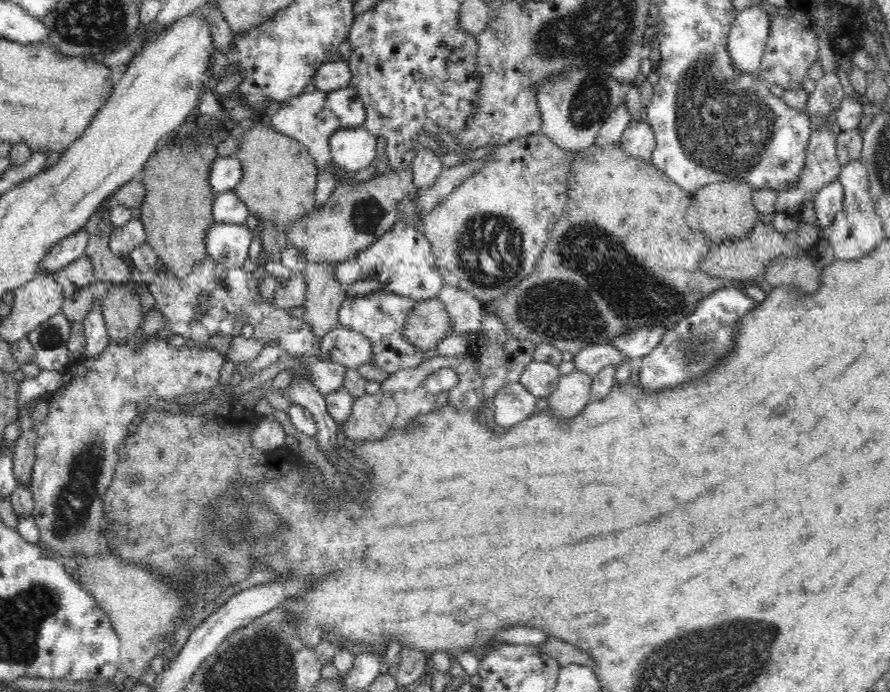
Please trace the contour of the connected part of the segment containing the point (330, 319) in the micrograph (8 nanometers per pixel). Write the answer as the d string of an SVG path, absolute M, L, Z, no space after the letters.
M308 263L304 267L307 294L302 319L321 340L339 323L338 313L347 293L334 275L334 265Z

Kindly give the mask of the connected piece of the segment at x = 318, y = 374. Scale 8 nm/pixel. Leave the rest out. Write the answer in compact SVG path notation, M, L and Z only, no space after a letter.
M313 360L308 363L306 377L318 387L320 393L324 396L336 392L343 387L344 374L349 369L346 366L336 362L325 360Z

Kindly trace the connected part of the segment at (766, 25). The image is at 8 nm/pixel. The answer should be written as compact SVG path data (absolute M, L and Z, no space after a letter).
M753 3L733 20L727 38L727 51L733 65L744 74L759 76L758 66L764 56L770 34L770 14Z

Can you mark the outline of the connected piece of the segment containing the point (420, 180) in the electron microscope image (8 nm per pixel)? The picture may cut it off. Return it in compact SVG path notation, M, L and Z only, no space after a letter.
M427 147L422 148L418 152L416 158L412 162L413 187L414 194L426 192L428 188L432 188L432 184L436 182L436 178L444 169L439 158L440 154L436 150L431 150Z

